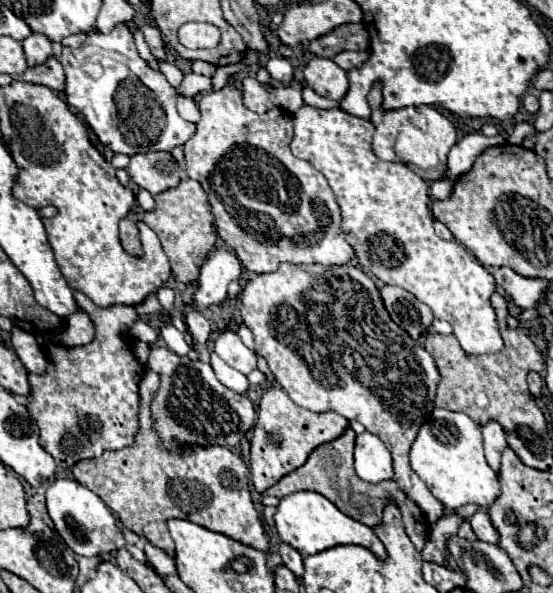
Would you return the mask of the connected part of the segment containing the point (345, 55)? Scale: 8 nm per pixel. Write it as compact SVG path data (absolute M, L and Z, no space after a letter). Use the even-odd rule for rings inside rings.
M340 52L340 54L334 56L334 62L342 70L350 70L352 66L358 66L362 62L362 54L360 52Z

